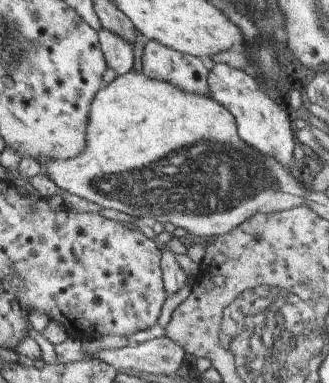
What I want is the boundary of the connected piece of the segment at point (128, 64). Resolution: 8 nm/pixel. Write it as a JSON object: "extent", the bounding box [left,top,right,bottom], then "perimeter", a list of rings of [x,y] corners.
{"extent":[97,27,134,76],"perimeter":[[[102,27],[97,31],[97,38],[108,68],[113,69],[118,76],[131,70],[134,53],[124,38]]]}

